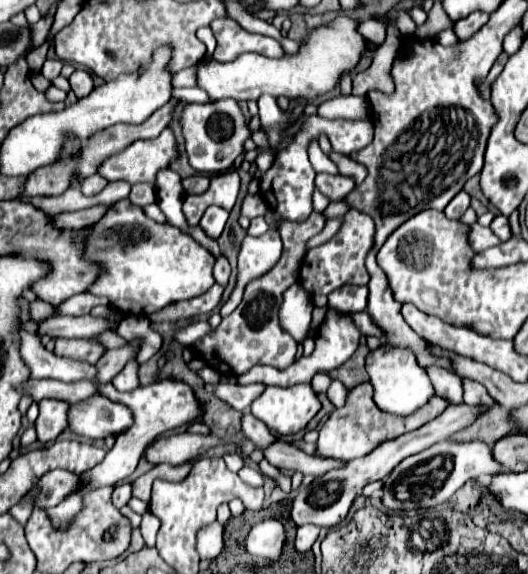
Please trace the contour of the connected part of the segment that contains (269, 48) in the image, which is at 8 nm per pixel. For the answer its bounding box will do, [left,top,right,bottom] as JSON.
[210,17,284,63]

